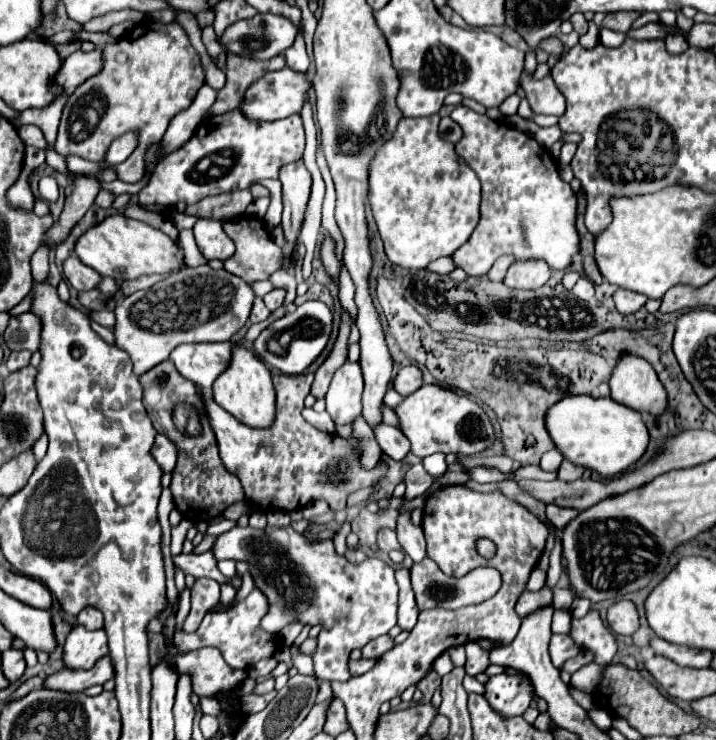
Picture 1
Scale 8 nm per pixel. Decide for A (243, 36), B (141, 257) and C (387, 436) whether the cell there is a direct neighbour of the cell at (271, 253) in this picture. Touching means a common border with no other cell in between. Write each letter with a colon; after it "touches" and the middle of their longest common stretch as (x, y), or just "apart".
A: apart
B: apart
C: apart

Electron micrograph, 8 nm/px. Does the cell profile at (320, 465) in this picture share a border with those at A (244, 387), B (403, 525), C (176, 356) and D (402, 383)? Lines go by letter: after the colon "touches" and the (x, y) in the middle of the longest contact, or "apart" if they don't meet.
A: touches (246, 423)
B: apart
C: touches (204, 390)
D: apart

